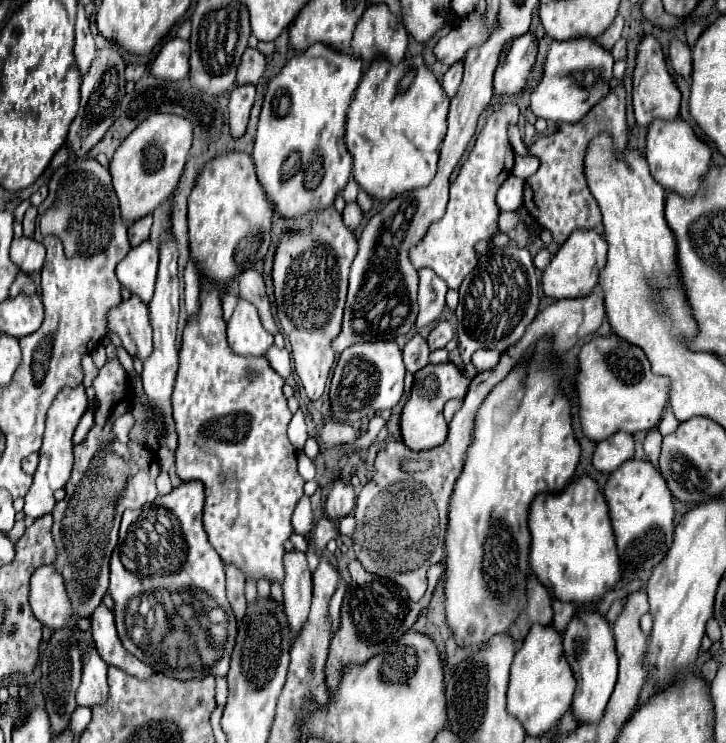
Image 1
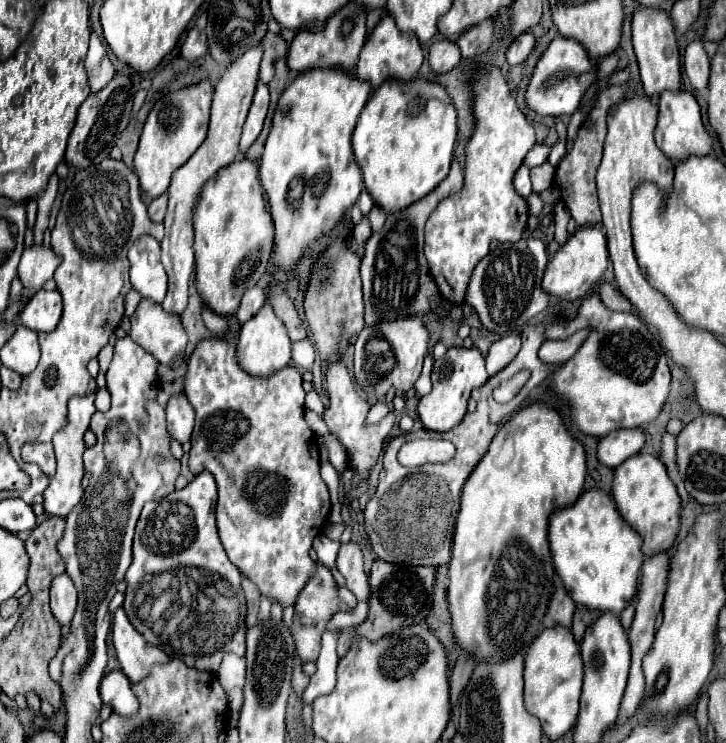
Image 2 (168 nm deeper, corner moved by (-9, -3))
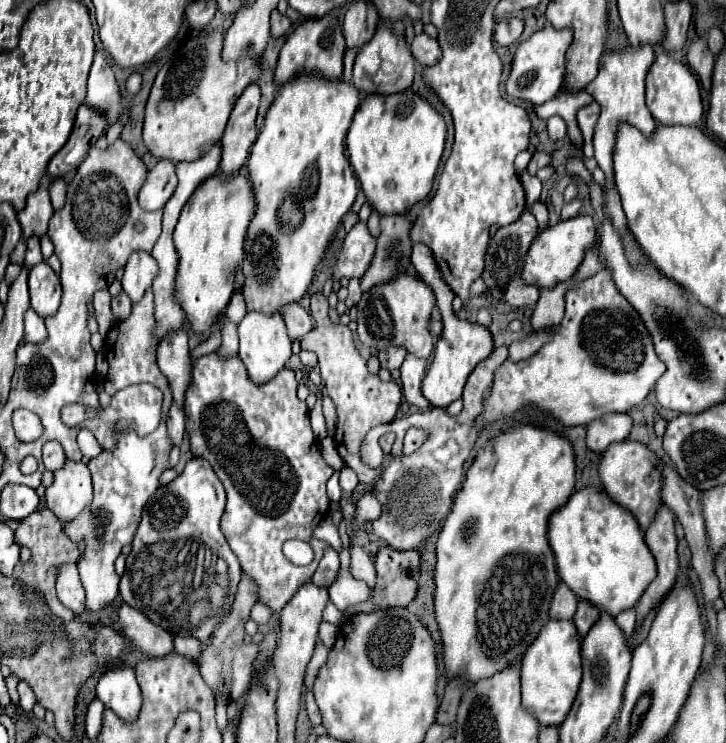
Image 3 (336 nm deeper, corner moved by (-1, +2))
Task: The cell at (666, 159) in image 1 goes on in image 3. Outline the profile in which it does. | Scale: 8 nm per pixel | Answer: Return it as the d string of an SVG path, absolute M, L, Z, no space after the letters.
M659 52L653 60L653 66L649 68L645 102L647 102L651 116L661 126L679 126L679 124L681 126L697 126L701 122L701 116L703 116L697 78L693 76L693 72L685 64L675 62L665 52Z

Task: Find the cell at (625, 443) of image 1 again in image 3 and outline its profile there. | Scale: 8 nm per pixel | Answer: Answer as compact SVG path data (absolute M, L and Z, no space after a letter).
M607 414L587 426L587 446L593 452L605 452L607 446L623 442L633 428L629 414Z

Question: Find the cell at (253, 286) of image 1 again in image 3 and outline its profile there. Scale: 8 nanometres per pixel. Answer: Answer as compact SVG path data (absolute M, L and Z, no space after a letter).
M299 304L283 306L281 316L285 320L287 334L289 334L291 340L301 340L313 328L313 320L311 320L309 312L303 306L299 306Z

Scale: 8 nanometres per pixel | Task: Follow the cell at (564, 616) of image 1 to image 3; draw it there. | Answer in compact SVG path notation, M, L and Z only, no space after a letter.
M579 600L573 622L575 622L575 626L577 626L581 638L587 634L587 630L595 624L597 618L599 618L599 610L597 610L593 604L589 604L589 602L585 602L585 600Z

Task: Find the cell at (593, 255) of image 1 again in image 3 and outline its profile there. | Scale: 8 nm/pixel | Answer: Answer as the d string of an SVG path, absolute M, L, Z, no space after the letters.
M575 216L571 220L559 220L555 226L539 232L537 238L533 240L525 258L523 280L537 288L553 288L559 282L569 280L583 264L587 252L595 248L595 242L597 242L597 234L591 216Z

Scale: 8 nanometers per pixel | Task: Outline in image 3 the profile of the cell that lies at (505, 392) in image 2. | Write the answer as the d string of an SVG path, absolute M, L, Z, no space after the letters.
M599 270L597 274L583 280L579 288L567 292L565 300L565 316L551 344L543 346L535 356L527 360L505 360L497 368L485 410L477 420L479 426L509 418L525 404L537 404L539 408L551 412L563 426L587 426L595 418L603 418L615 412L629 412L633 406L639 406L649 396L655 382L663 376L665 364L655 354L651 334L647 332L643 320L637 316L635 308L615 288L609 270Z

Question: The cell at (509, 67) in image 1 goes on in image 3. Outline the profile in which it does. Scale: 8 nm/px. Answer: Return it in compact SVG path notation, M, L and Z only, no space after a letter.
M509 16L509 18L503 18L499 20L497 24L497 30L495 30L495 42L499 46L511 46L513 42L519 40L523 32L523 22L515 16Z

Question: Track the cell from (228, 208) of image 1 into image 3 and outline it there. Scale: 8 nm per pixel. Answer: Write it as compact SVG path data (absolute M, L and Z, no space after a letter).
M219 174L207 178L203 186L191 194L173 232L179 252L177 298L187 314L191 328L199 334L209 332L217 316L227 308L235 292L235 272L245 258L245 238L251 218L255 216L251 182L243 174L235 174L231 182L223 182Z

